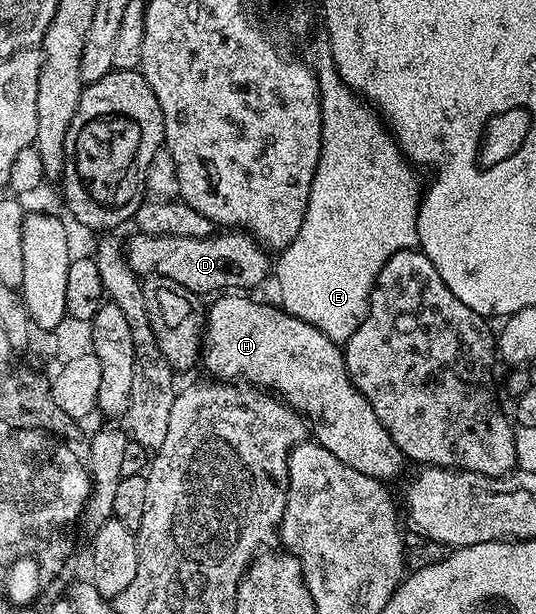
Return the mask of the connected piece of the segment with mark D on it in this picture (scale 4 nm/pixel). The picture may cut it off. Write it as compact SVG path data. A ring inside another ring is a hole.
M238 229L205 235L203 239L134 233L130 240L125 240L124 252L126 263L139 277L168 277L200 297L206 297L209 291L222 293L227 289L258 287L265 281L266 274L272 271L271 256L263 250L257 239Z

